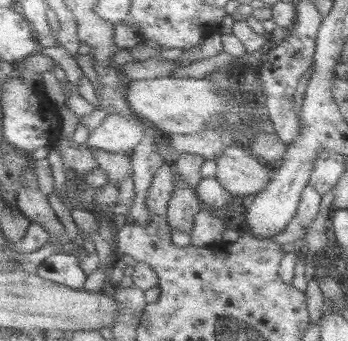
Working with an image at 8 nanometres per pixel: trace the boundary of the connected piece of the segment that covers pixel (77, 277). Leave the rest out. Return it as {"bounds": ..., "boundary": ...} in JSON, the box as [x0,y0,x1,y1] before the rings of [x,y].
{"bounds":[37,251,87,289],"boundary":[[[57,251],[49,255],[38,267],[37,274],[44,279],[61,283],[74,289],[83,289],[87,275],[80,267],[80,259],[76,253]]]}

